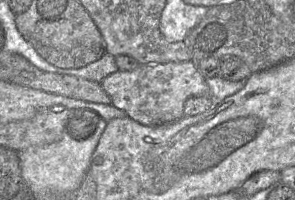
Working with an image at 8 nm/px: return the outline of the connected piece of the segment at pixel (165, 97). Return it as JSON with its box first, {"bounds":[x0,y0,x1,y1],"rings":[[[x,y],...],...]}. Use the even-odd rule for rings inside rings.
{"bounds":[100,61,211,126],"rings":[[[194,61],[139,65],[130,71],[118,70],[108,75],[100,84],[110,96],[114,107],[123,110],[128,117],[145,126],[175,122],[184,116],[187,99],[211,96],[206,79]]]}

